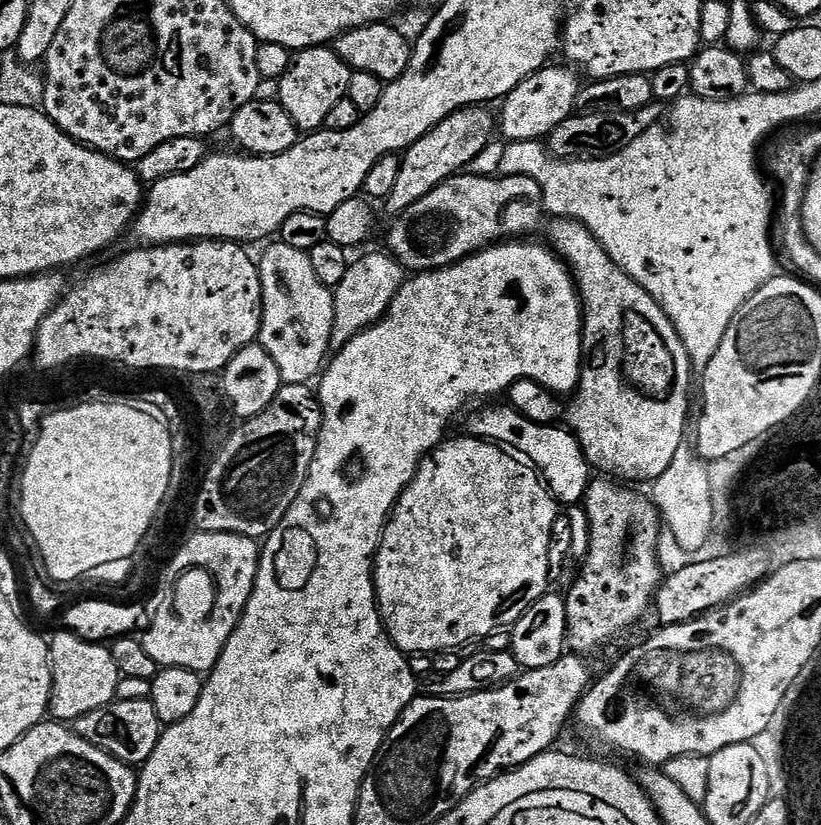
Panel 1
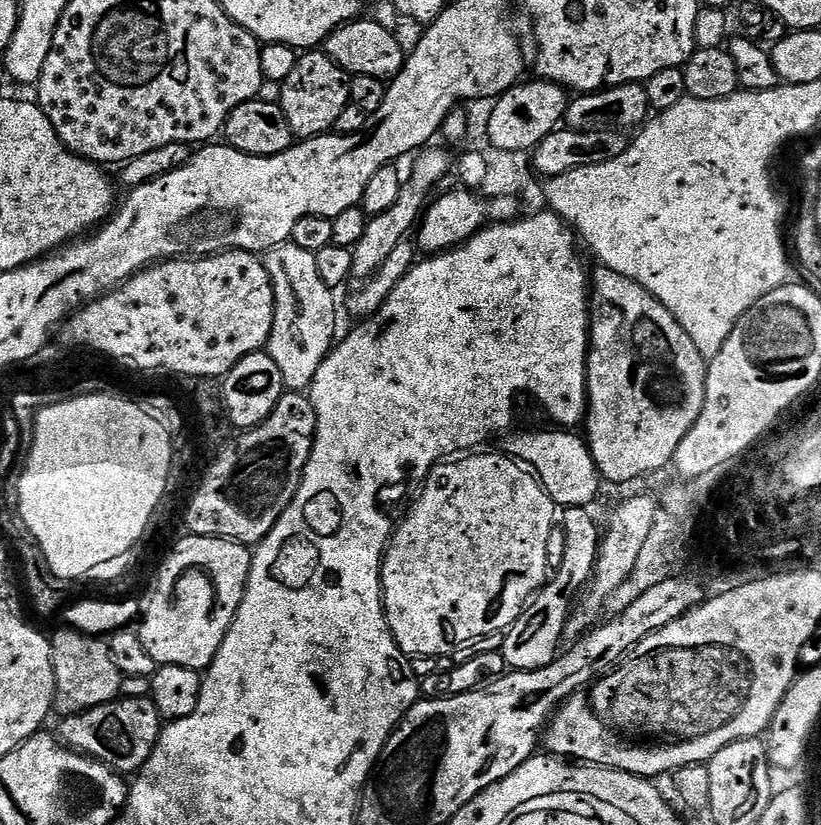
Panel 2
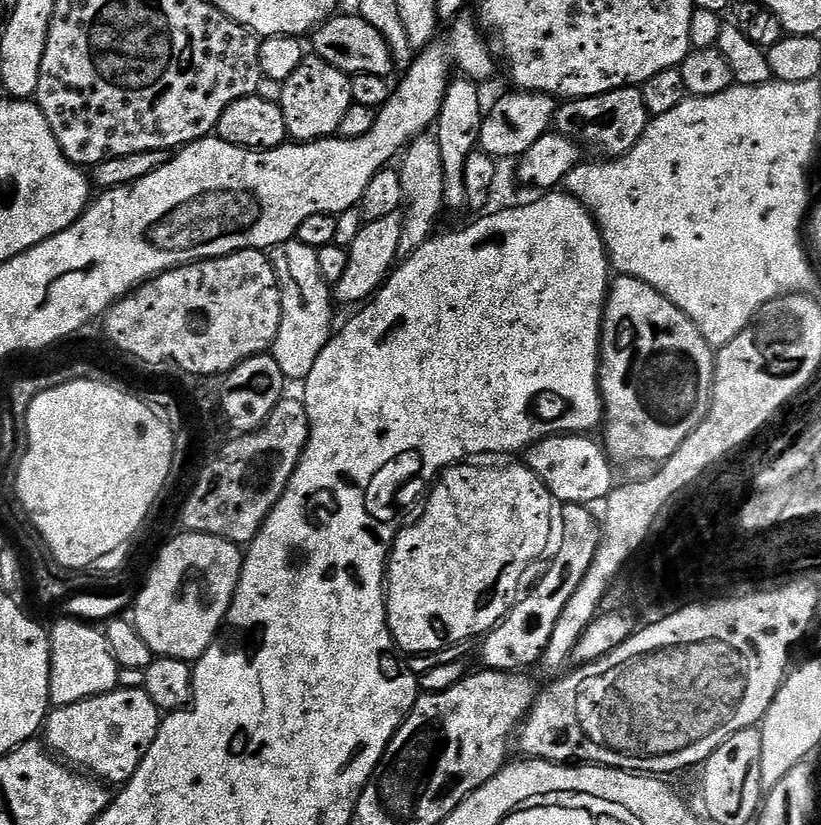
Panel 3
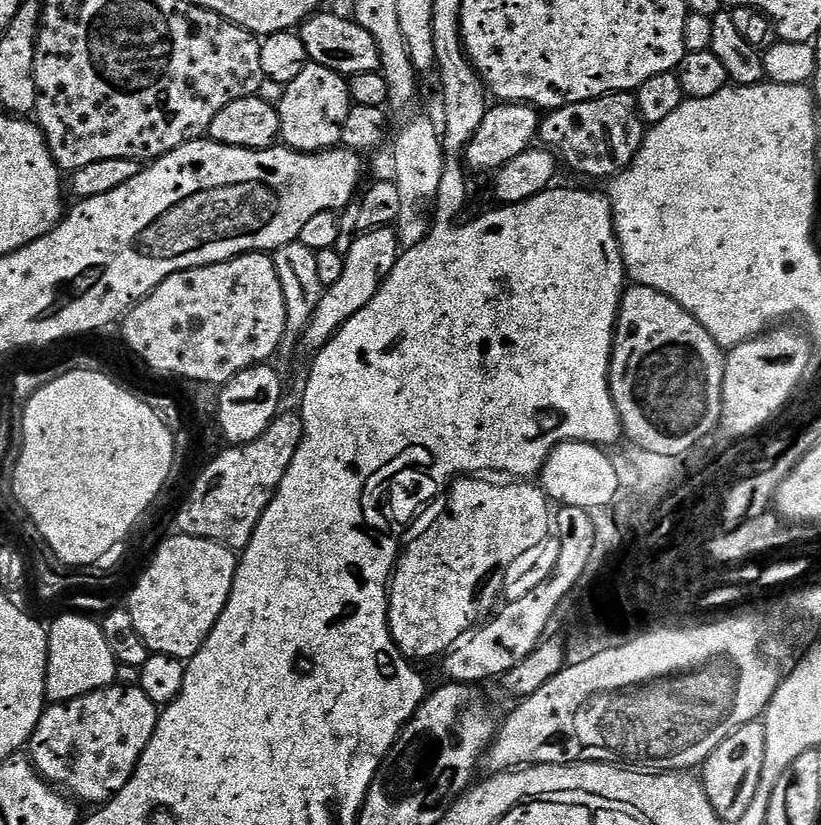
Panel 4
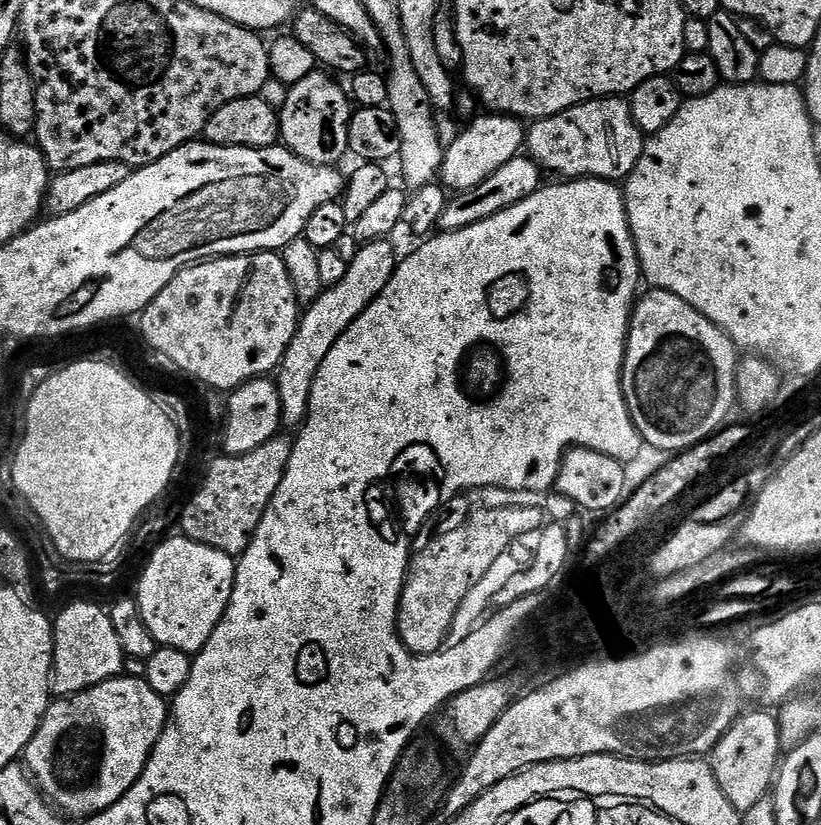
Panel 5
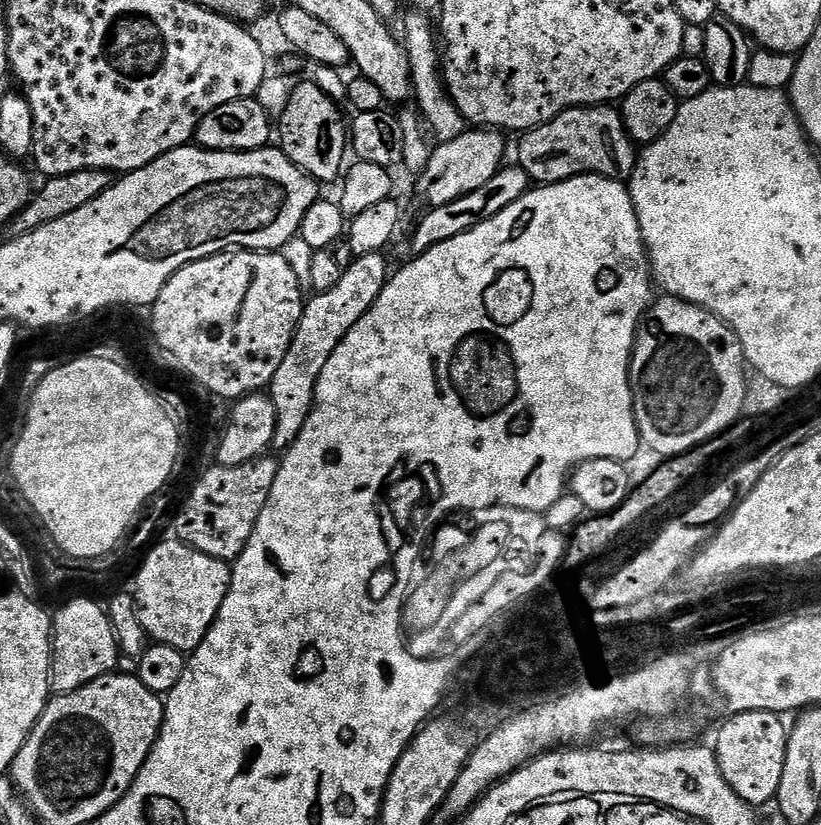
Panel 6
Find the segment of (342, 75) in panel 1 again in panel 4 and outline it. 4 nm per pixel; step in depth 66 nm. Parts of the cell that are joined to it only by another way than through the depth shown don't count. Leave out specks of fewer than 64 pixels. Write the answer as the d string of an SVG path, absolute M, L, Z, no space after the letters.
M308 62L298 78L284 85L284 93L278 105L280 113L280 140L293 152L326 152L340 144L342 126L346 122L348 112L354 107L350 98L350 90L345 77L334 70L326 70L326 66Z

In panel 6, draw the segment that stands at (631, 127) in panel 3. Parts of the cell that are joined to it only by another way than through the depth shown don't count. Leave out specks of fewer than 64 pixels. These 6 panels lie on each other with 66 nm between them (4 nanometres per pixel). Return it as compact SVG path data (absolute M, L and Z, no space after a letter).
M612 106L568 108L550 122L529 128L519 140L519 167L524 169L529 181L540 186L557 184L575 176L608 176L612 180L627 181L638 155L624 119Z

